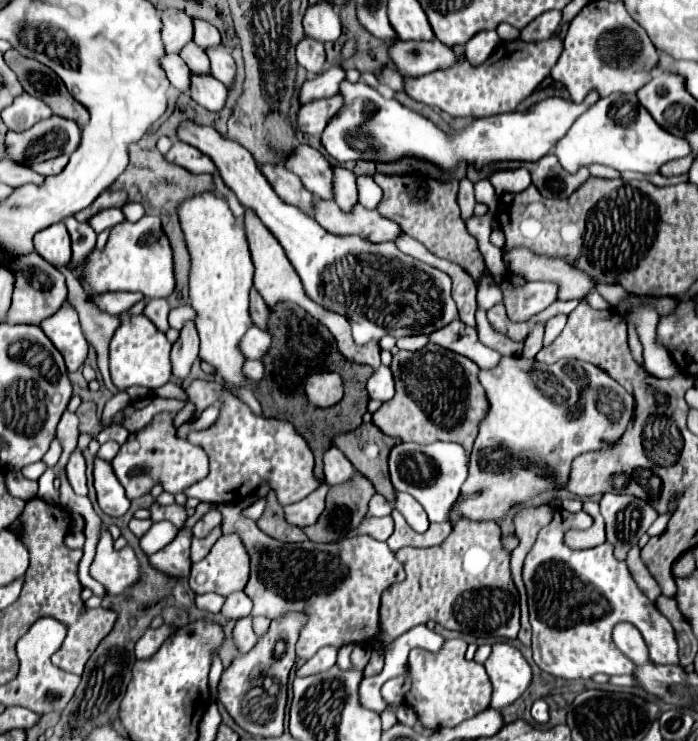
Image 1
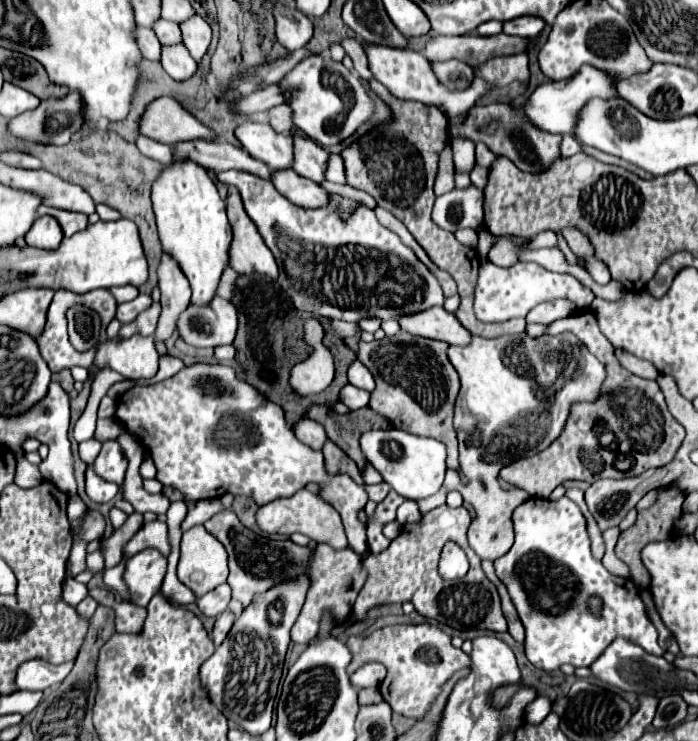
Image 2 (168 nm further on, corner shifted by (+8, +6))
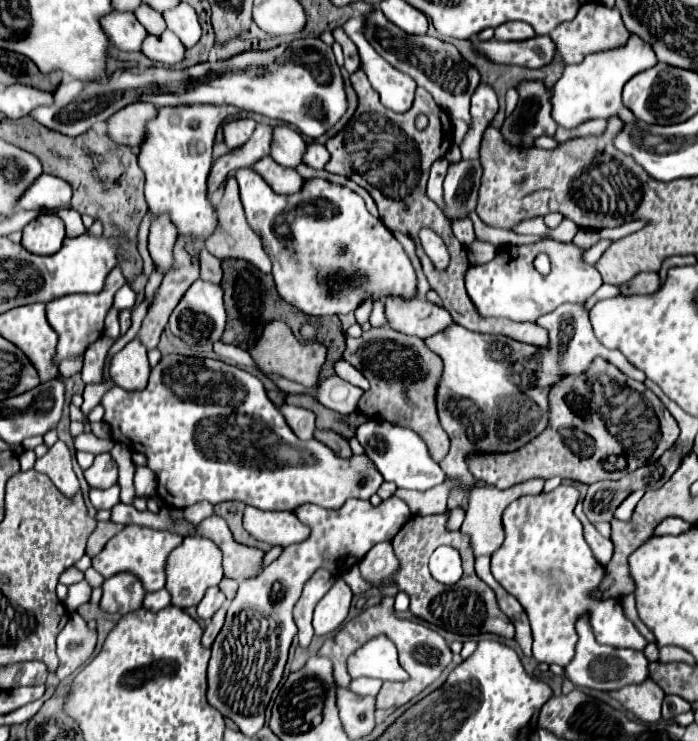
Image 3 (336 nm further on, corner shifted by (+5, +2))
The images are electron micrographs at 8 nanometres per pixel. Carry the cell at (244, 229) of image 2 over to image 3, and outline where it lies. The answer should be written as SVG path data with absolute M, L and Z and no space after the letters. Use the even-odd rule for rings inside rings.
M229 176L227 182L225 182L223 198L221 198L221 202L217 204L217 220L219 220L219 228L207 238L207 244L205 244L205 248L207 248L213 256L217 256L219 260L225 260L225 258L243 258L243 260L255 264L261 272L271 272L271 260L269 260L269 256L265 254L259 236L257 236L255 232L251 232L251 226L249 226L247 220L245 220L243 206L241 206L241 200L239 200L237 180L235 180L233 176Z

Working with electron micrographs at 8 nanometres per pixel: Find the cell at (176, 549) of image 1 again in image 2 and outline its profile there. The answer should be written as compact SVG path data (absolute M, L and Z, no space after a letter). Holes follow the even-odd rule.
M146 548L126 564L124 580L132 592L132 604L148 606L150 598L162 588L168 560L156 548Z

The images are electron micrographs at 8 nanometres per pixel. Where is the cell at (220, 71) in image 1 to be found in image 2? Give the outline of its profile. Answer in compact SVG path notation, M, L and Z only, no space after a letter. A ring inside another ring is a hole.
M196 14L190 20L182 22L180 28L182 28L182 36L184 36L184 46L188 48L190 56L196 62L202 62L202 58L208 52L208 46L212 42L212 30L210 30L208 22Z

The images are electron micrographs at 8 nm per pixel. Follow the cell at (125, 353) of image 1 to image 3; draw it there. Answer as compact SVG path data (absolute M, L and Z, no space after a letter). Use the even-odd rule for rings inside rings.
M135 338L123 350L113 354L109 364L111 380L125 390L143 390L149 378L147 348Z

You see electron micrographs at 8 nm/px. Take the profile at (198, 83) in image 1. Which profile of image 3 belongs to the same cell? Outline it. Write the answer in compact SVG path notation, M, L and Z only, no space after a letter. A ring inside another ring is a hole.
M163 30L163 34L159 34L159 36L149 34L147 40L143 40L141 52L151 60L157 60L157 62L161 62L165 66L173 66L173 64L183 60L185 48L183 48L181 40L173 32Z

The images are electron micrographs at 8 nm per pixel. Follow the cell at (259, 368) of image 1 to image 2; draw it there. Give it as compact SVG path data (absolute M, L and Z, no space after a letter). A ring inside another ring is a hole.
M218 346L218 348L214 348L214 356L218 362L232 362L236 356L236 348L234 346Z

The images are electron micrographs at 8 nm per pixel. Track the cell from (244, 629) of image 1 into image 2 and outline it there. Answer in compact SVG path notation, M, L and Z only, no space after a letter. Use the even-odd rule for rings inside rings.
M230 610L222 612L222 614L216 618L214 632L212 632L212 640L214 640L214 646L216 646L216 648L228 638L228 630L232 630L234 620L236 620L236 616L234 616Z

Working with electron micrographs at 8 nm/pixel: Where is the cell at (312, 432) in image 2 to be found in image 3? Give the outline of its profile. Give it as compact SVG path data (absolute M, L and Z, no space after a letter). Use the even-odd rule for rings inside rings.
M283 404L283 406L279 406L279 410L285 416L285 420L291 426L291 430L301 440L311 440L313 438L315 414L311 410L305 410L305 408L299 408L299 406L291 406L291 404Z

